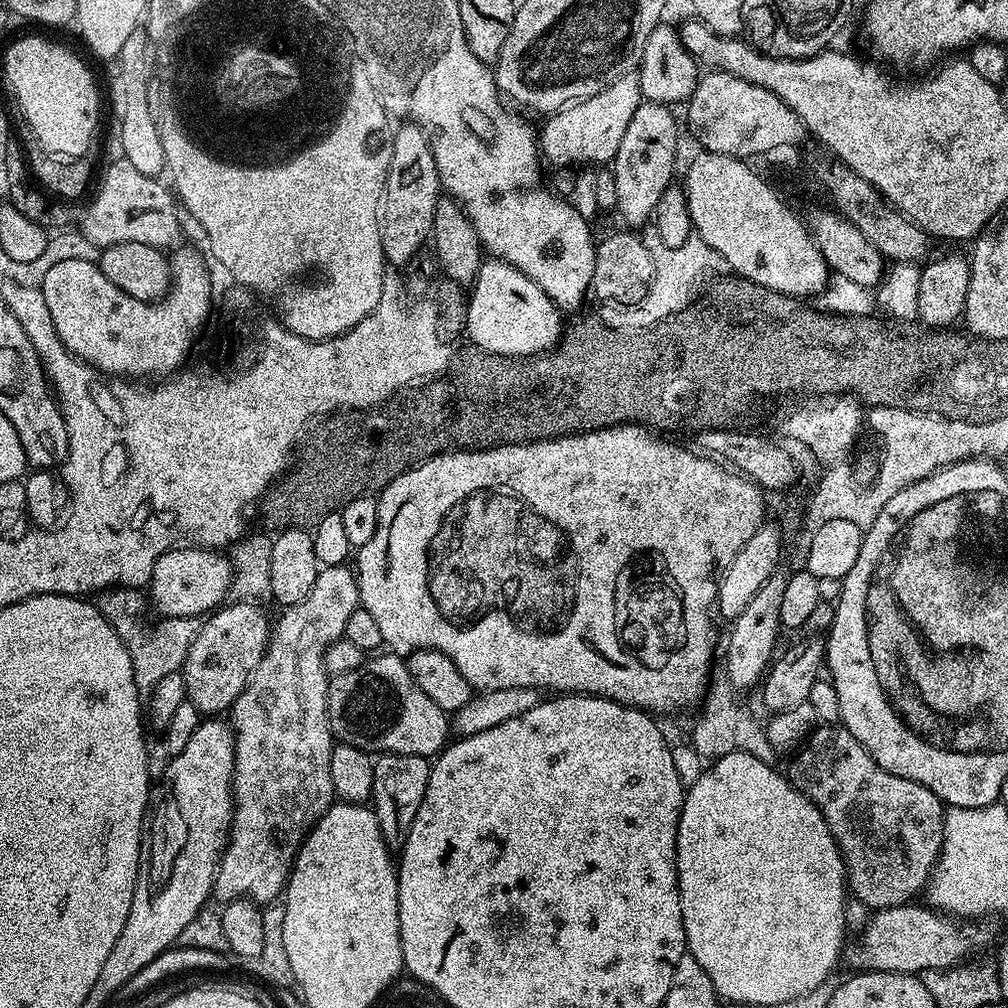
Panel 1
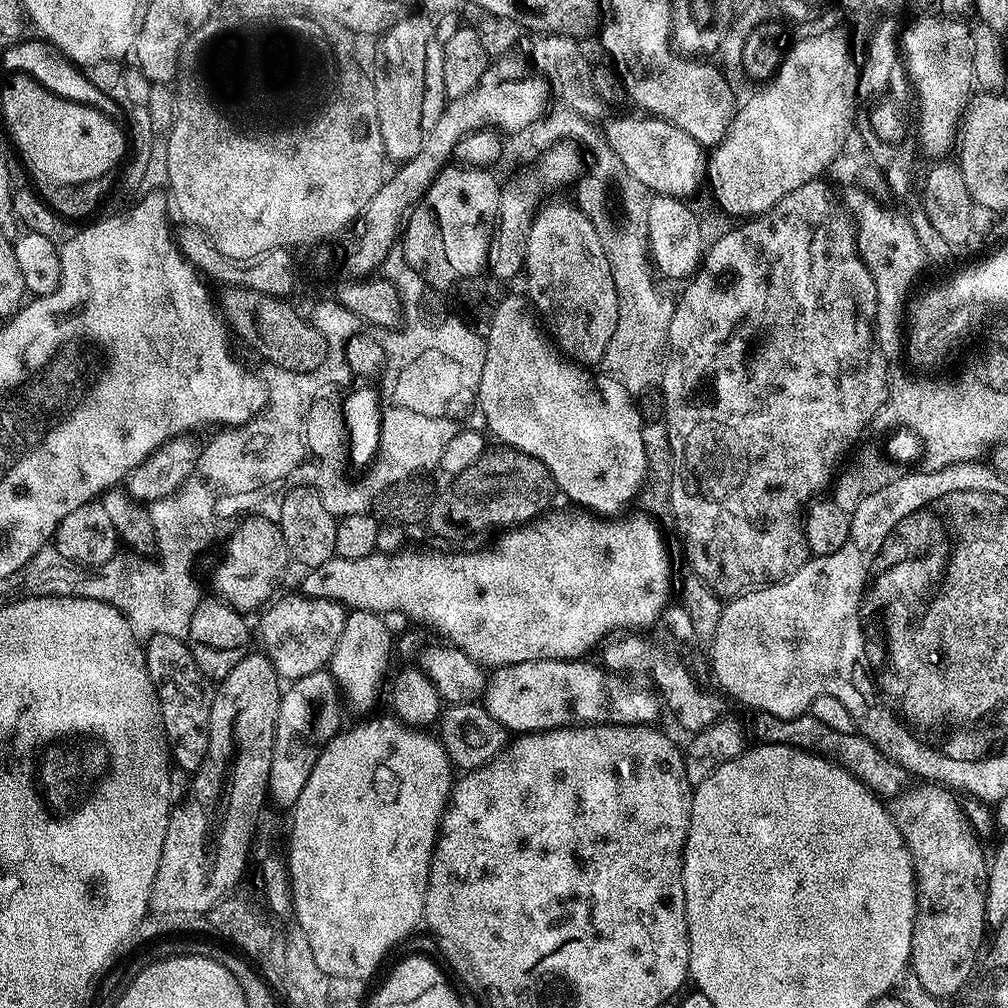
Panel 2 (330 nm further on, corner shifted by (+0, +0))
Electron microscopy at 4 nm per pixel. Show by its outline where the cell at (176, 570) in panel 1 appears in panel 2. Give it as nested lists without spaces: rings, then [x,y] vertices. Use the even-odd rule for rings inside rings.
[[[252,514],[239,521],[240,529],[229,538],[228,549],[212,576],[220,591],[217,592],[219,599],[245,614],[251,614],[255,608],[263,609],[277,595],[276,587],[290,565],[286,538],[282,538],[280,525],[275,519],[268,518],[264,514]]]

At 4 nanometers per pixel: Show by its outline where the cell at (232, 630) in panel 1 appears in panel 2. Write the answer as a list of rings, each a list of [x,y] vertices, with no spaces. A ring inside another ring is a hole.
[[[298,594],[290,597],[289,600],[279,600],[277,599],[263,613],[265,616],[260,620],[260,636],[264,639],[263,651],[270,658],[281,681],[291,682],[306,674],[314,674],[331,661],[334,650],[338,646],[338,638],[342,638],[346,608],[338,600],[309,600]]]

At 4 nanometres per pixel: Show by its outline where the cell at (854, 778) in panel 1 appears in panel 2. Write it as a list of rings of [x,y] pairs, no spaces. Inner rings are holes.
[[[924,786],[922,790],[912,791],[898,796],[894,802],[896,825],[912,855],[912,865],[916,871],[916,921],[910,972],[918,978],[918,982],[922,982],[926,994],[945,998],[963,990],[968,980],[968,951],[980,940],[984,893],[979,887],[968,888],[968,860],[979,858],[980,844],[961,803],[957,803],[949,791],[938,786]]]

